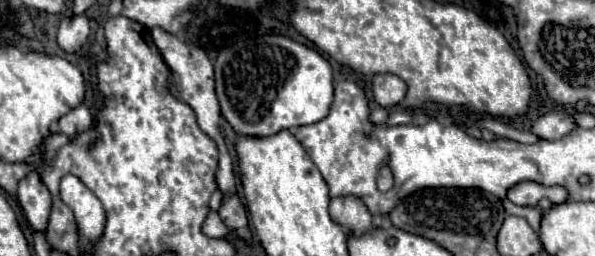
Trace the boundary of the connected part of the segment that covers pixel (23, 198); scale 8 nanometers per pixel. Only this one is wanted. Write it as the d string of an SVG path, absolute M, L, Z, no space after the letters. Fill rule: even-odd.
M30 172L18 182L20 206L34 230L44 232L48 226L48 216L52 210L52 196L38 172Z

